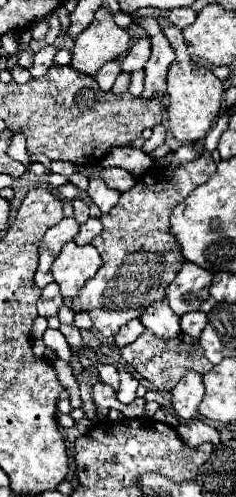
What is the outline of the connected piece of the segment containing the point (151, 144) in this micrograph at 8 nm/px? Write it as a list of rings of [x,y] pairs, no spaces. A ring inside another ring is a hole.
[[[160,123],[160,125],[156,125],[156,129],[152,129],[152,137],[144,143],[142,151],[152,155],[152,151],[164,143],[164,139],[166,139],[166,127]]]

